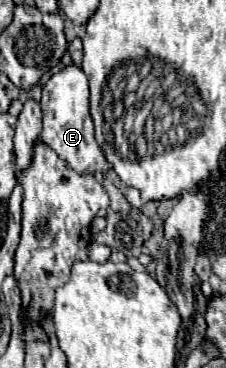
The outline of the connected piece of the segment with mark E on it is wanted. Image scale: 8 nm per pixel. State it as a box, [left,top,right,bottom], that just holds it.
[41,65,113,175]

